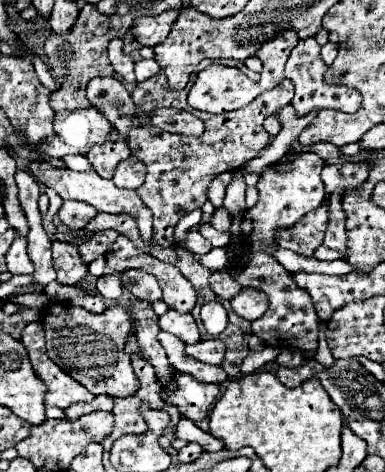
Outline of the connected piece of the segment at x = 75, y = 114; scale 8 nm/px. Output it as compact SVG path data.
M94 107L58 111L54 119L54 133L46 137L40 151L54 159L62 159L68 153L84 155L94 143L104 143L110 133L112 125Z

